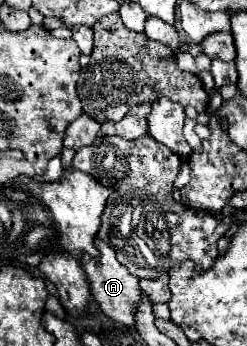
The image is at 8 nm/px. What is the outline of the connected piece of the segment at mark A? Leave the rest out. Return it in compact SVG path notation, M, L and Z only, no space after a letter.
M97 237L97 241L95 241L95 245L97 245L97 249L99 249L99 253L101 253L101 255L99 255L99 265L97 265L95 259L89 257L89 255L83 255L83 257L81 257L81 267L83 267L85 275L87 275L91 295L93 295L93 299L99 303L101 311L103 311L107 317L111 317L111 319L115 319L115 321L119 321L119 323L125 323L127 327L133 327L133 311L137 309L137 301L141 299L139 279L133 277L133 275L117 261L115 251L113 251L107 243L103 243L99 237Z

